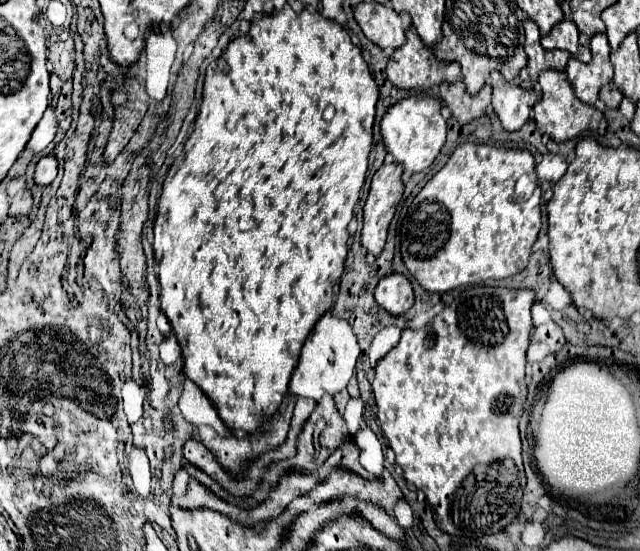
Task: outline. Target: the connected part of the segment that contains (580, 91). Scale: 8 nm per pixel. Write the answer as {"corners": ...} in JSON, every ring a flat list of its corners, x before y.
{"corners":[[597,33,591,37,591,53,593,59,591,63,581,63,579,59,571,57,567,63,567,77,573,85,575,95,585,101,585,103,595,103,597,101,597,93,601,89,601,85,609,83,613,79,613,65,609,61,609,41,605,35]]}

